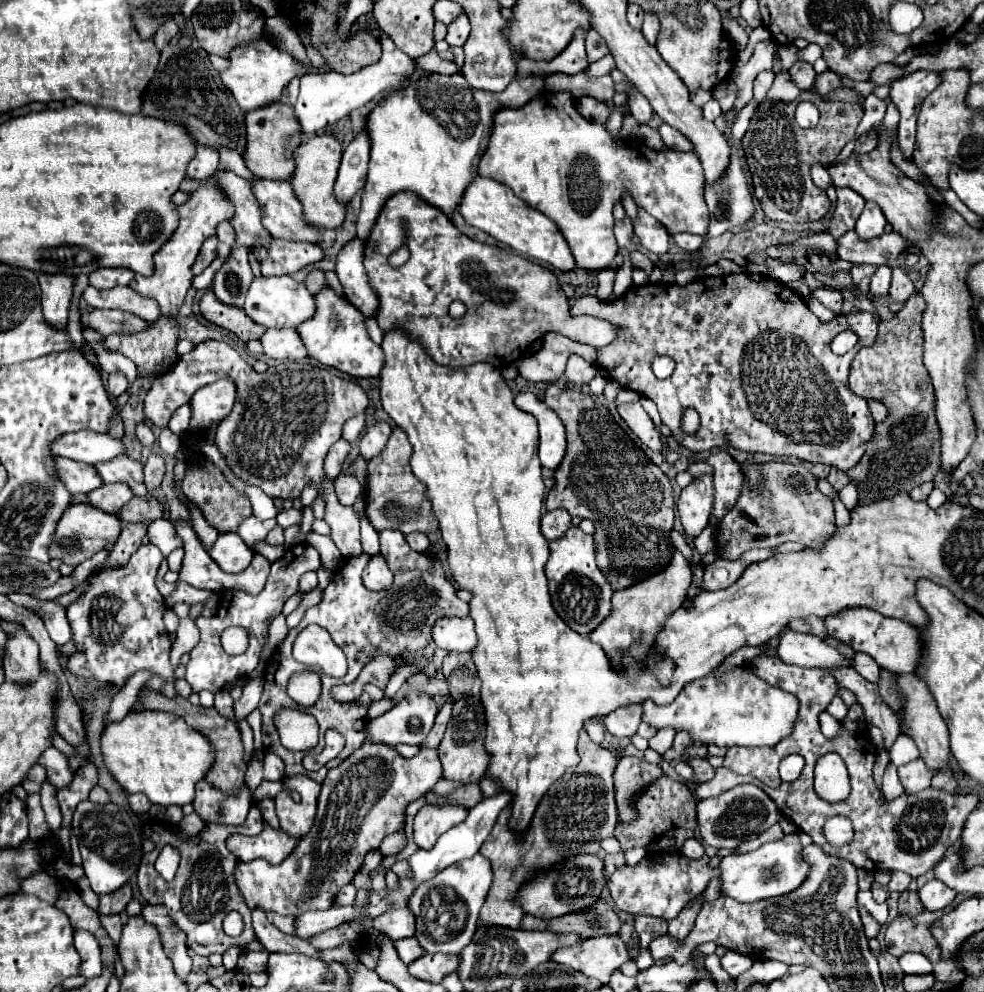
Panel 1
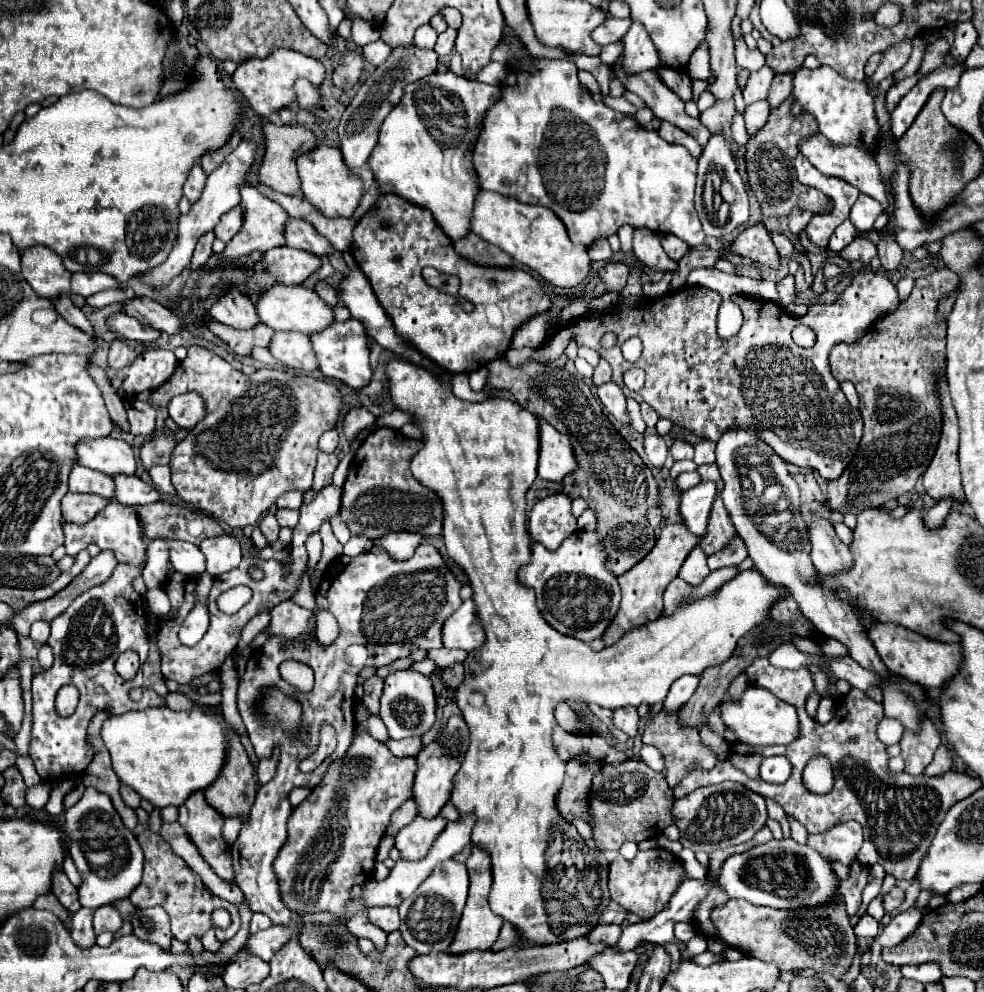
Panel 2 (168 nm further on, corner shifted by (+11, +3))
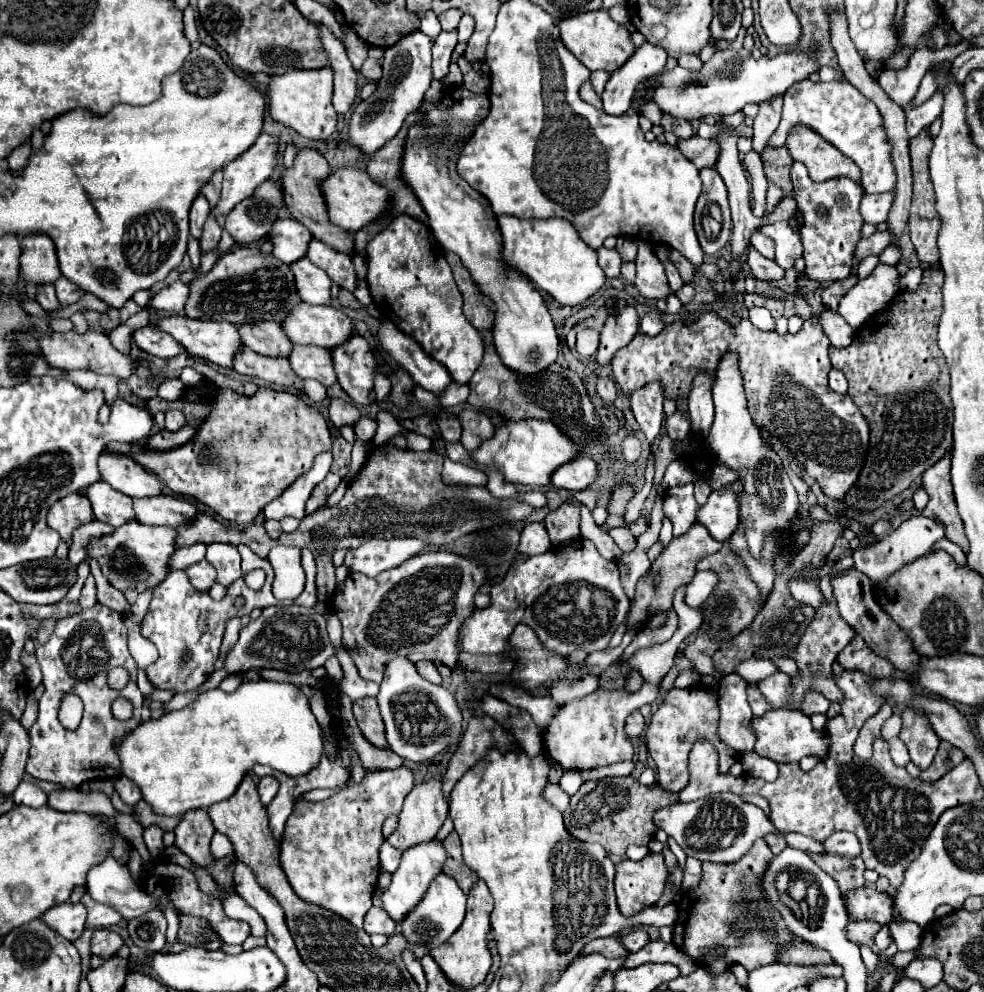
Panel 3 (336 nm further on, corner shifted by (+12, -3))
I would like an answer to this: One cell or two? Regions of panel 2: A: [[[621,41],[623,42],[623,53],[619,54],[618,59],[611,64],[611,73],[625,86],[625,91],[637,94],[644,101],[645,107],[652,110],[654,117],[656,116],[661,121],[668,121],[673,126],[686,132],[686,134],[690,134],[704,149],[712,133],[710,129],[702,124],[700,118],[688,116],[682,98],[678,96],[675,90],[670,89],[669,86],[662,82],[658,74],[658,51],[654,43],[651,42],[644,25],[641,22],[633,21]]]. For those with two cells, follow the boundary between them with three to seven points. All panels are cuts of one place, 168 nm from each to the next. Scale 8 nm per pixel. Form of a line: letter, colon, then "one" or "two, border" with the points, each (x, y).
A: two, border (623, 53), (622, 67), (630, 73), (643, 69), (657, 69)

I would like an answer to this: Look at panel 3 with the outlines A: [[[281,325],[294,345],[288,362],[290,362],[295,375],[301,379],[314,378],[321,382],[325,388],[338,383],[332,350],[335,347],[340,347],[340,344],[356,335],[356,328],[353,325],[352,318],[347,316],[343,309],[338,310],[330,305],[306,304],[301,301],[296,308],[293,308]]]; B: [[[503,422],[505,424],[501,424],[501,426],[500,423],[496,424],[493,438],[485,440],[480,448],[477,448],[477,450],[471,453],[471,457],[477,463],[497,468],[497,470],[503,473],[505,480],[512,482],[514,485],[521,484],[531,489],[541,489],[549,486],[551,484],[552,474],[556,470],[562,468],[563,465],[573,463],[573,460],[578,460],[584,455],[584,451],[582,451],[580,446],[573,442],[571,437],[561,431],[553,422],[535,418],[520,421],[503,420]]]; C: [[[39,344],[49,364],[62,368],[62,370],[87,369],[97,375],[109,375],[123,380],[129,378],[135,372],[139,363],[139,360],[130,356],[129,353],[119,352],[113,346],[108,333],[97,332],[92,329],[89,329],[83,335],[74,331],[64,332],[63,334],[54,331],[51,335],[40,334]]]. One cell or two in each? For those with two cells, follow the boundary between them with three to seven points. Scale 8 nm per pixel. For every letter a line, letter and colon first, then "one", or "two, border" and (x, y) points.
A: two, border (294, 345), (312, 344), (322, 346), (331, 351)
B: one
C: one

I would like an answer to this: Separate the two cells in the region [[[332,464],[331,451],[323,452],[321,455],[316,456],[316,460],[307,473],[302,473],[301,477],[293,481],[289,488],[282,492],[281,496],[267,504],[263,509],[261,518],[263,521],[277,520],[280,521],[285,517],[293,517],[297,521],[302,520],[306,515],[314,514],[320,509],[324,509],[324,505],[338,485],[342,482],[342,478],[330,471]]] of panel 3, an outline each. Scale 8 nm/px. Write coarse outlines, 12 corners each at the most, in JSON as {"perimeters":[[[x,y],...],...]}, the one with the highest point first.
{"perimeters":[[[331,451],[267,504],[262,520],[302,520],[311,491],[327,477]],[[333,471],[311,491],[306,515],[314,514],[337,490],[342,478]]]}

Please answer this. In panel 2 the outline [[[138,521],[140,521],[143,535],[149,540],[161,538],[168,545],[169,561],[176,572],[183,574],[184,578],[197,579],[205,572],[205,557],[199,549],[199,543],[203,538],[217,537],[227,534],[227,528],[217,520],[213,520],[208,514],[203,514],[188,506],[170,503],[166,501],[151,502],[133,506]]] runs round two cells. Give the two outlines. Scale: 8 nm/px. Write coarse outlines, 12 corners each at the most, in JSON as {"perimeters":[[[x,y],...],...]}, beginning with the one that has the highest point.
{"perimeters":[[[133,506],[149,540],[199,545],[227,528],[188,506]],[[161,537],[169,561],[184,578],[195,580],[205,572],[199,545]]]}

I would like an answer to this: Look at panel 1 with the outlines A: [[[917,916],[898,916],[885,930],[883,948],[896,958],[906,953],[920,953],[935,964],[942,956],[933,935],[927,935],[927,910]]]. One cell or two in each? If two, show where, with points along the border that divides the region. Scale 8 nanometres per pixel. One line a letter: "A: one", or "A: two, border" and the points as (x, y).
A: one

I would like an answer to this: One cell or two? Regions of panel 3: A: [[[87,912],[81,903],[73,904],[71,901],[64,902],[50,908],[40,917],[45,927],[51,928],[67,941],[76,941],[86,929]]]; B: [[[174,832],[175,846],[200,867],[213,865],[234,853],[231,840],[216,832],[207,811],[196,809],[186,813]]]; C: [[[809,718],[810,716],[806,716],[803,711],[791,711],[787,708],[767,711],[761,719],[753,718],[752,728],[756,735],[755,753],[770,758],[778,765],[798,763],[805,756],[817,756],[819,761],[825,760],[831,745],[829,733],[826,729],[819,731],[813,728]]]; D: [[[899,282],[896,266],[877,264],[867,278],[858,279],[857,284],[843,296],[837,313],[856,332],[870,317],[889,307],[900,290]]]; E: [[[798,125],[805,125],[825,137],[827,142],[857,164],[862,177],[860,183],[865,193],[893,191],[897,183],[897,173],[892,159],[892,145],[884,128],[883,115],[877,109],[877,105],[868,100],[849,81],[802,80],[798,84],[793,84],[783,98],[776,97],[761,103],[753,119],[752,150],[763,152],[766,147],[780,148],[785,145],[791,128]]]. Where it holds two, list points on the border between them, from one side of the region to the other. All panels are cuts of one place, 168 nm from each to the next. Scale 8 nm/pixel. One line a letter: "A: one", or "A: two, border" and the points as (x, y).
A: one
B: two, border (215, 830), (209, 842), (209, 849), (215, 860)
C: one
D: one
E: two, border (783, 98), (782, 116), (777, 127), (765, 141), (766, 146)

